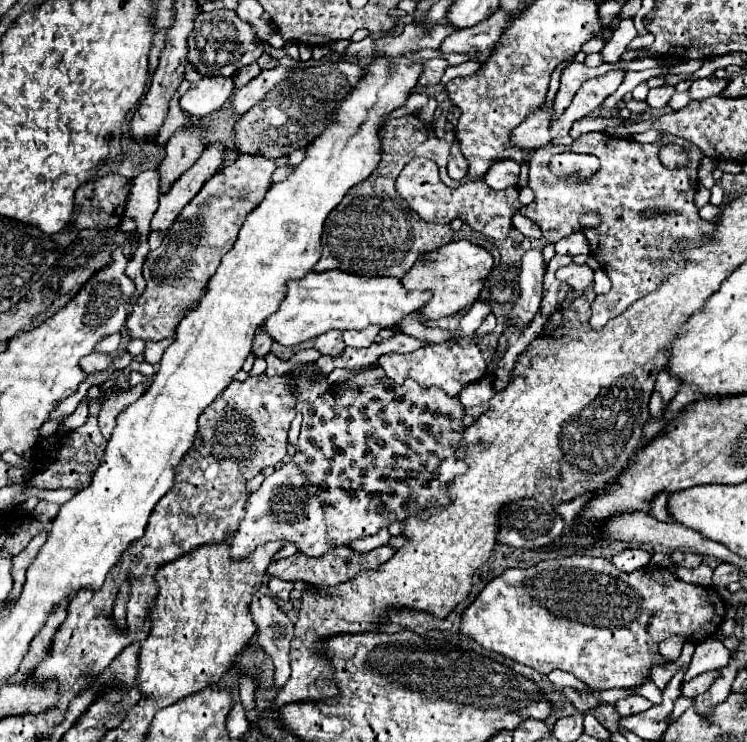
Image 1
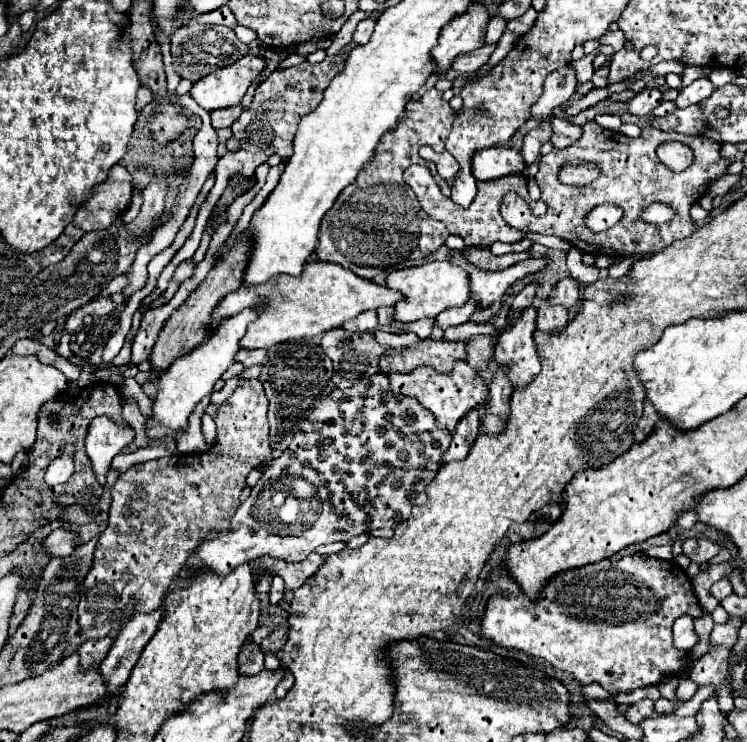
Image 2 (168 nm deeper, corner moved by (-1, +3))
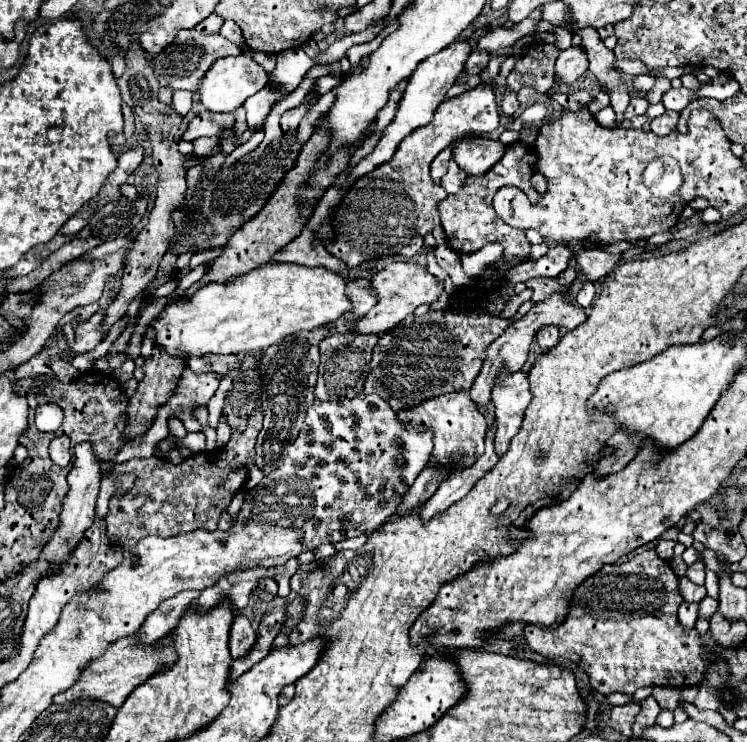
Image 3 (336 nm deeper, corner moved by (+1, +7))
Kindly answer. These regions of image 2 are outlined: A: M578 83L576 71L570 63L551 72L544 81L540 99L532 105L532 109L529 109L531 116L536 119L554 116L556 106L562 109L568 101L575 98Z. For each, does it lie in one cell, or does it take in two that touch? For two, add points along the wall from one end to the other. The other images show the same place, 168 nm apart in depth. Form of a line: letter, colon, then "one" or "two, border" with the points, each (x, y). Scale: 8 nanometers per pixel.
A: one

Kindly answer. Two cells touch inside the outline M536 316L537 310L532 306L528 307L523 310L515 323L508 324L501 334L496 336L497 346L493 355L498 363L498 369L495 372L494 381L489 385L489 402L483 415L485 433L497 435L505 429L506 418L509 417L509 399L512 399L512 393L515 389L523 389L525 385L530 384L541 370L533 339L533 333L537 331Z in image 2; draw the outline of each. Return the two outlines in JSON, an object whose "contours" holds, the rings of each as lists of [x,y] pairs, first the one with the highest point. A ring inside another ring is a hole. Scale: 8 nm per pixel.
{"contours":[[[[532,306],[528,307],[528,309],[523,310],[520,318],[515,323],[508,324],[501,334],[496,336],[497,346],[493,352],[494,359],[496,359],[498,367],[506,367],[508,369],[507,376],[513,389],[523,389],[525,385],[534,380],[541,370],[533,339],[533,333],[537,331],[536,316],[537,310]]],[[[498,367],[494,381],[489,385],[489,402],[483,415],[485,433],[497,435],[505,429],[506,418],[509,417],[509,399],[515,389],[507,376],[506,367]]]]}

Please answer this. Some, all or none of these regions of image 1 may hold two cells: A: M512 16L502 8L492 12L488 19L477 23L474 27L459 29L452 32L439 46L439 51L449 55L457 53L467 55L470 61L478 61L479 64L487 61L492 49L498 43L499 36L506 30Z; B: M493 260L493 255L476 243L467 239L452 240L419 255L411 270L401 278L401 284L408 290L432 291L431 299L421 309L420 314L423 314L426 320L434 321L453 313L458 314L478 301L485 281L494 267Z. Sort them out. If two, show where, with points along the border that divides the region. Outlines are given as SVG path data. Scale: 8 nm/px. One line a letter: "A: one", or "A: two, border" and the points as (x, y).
A: one
B: one

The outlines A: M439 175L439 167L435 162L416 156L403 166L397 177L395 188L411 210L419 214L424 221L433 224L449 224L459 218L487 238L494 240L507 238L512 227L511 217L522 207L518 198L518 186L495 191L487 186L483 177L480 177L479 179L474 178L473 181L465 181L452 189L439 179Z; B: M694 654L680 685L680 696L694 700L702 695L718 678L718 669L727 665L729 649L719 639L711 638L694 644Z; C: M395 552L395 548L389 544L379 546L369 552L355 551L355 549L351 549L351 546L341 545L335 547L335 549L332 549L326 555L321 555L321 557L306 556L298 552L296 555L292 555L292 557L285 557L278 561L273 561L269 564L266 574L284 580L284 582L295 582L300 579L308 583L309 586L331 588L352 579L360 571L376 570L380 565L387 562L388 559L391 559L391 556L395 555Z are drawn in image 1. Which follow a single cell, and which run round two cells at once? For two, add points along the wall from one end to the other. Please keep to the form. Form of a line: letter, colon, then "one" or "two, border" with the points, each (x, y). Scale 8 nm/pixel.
A: one
B: two, border (717, 670), (706, 670), (684, 681)
C: one

